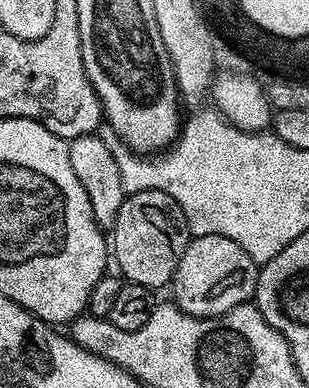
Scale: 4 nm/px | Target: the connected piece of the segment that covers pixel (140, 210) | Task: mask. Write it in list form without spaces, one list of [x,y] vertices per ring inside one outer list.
[[[143,191],[142,193],[125,195],[122,209],[118,209],[118,217],[110,228],[110,255],[114,263],[120,266],[118,268],[119,274],[127,282],[137,283],[149,289],[167,288],[171,284],[174,273],[178,269],[178,261],[184,250],[188,248],[189,242],[190,232],[182,209],[178,209],[174,197],[161,191]]]

